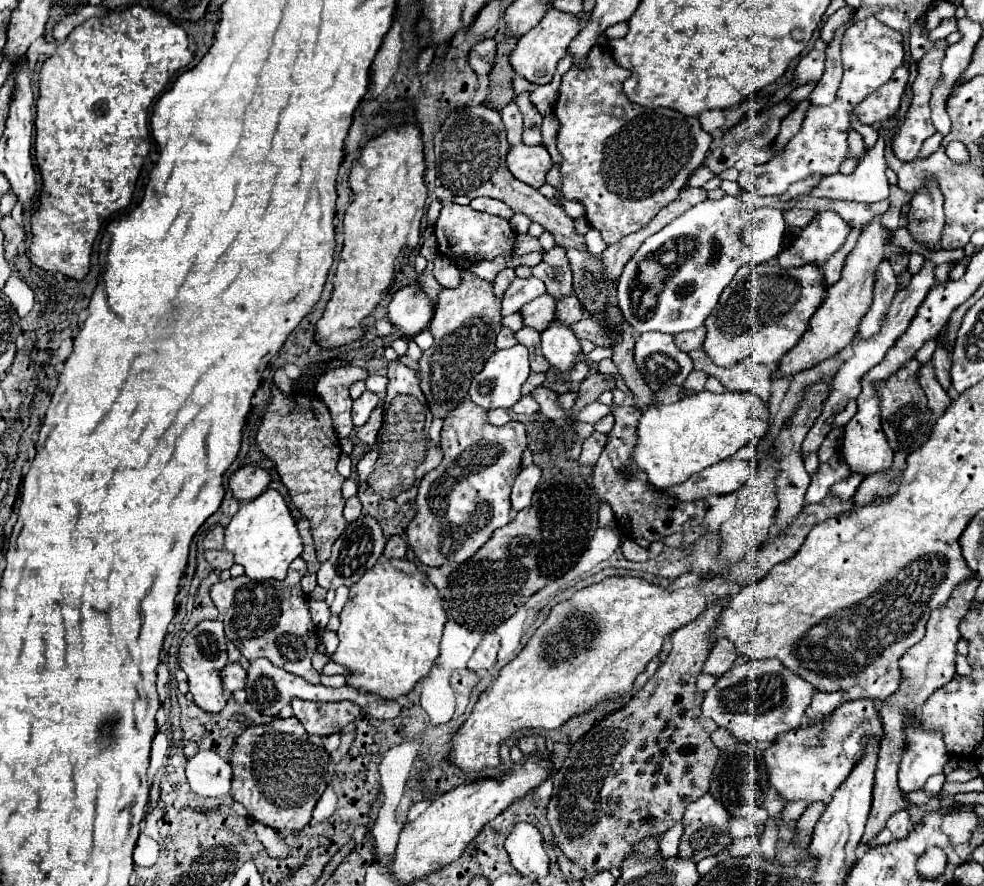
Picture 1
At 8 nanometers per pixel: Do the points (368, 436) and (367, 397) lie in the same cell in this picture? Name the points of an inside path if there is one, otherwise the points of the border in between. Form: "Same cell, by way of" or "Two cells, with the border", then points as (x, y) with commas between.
Two cells, with the border (358, 428), (366, 424), (372, 410), (379, 403)

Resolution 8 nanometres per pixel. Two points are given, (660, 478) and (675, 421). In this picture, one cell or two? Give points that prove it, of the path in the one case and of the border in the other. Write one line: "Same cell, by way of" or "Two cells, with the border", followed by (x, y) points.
Same cell, by way of (664, 461)

